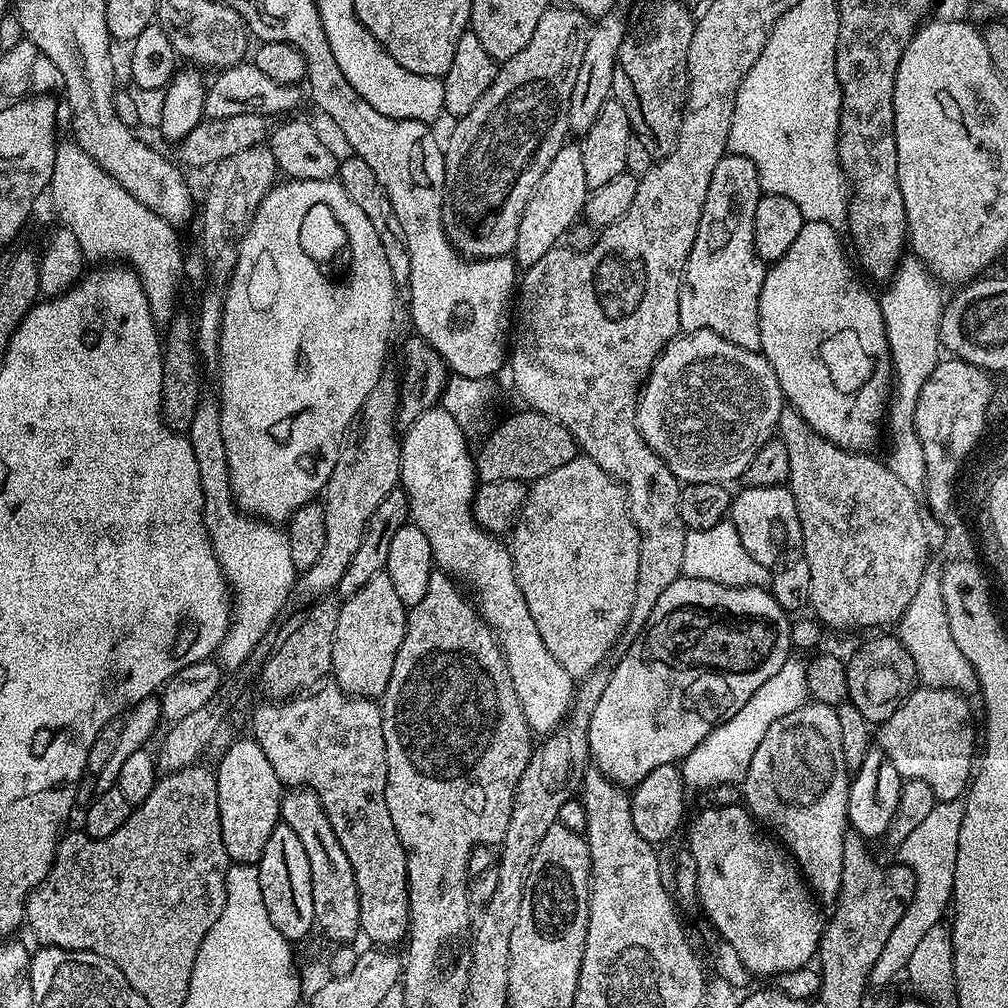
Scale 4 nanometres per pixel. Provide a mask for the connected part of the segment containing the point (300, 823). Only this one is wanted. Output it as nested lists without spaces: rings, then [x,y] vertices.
[[[306,787],[285,791],[280,797],[280,818],[282,823],[290,826],[290,830],[294,830],[294,834],[298,834],[302,847],[306,850],[306,858],[310,858],[315,927],[321,928],[333,940],[333,945],[355,941],[355,936],[359,937],[361,931],[354,870],[350,866],[350,858],[346,858],[346,850],[342,850],[342,842],[338,842],[338,837],[334,835],[330,818],[326,818],[326,810],[322,810],[318,794]]]

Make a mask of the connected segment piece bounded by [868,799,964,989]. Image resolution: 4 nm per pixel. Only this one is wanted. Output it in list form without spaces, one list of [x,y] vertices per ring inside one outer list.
[[[942,800],[936,803],[934,810],[918,827],[898,845],[899,863],[905,864],[914,874],[916,889],[910,906],[902,914],[898,926],[894,926],[890,938],[886,938],[886,946],[882,946],[882,954],[878,954],[878,962],[870,970],[868,983],[874,989],[884,988],[896,975],[903,973],[910,962],[910,954],[918,942],[929,932],[930,926],[941,923],[945,919],[944,911],[949,911],[950,901],[940,900],[940,872],[954,872],[956,859],[952,856],[952,812],[964,812],[964,800]]]

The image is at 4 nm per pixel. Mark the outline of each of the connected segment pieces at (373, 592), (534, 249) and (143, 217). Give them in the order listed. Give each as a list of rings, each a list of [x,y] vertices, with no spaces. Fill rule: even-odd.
[[[387,571],[370,578],[362,590],[347,597],[340,604],[338,626],[334,630],[331,675],[336,687],[349,696],[383,697],[407,625],[408,612],[398,599]]]
[[[565,142],[558,154],[554,154],[550,166],[546,166],[542,178],[538,178],[538,186],[534,186],[534,194],[530,194],[526,210],[522,210],[522,222],[518,222],[518,242],[514,249],[514,259],[521,269],[534,266],[534,262],[539,262],[551,248],[565,239],[573,224],[583,217],[589,191],[579,143]]]
[[[69,142],[61,143],[56,149],[54,158],[54,174],[50,185],[50,196],[52,192],[52,204],[60,211],[63,227],[68,228],[74,238],[78,238],[78,246],[82,250],[85,261],[100,260],[96,262],[123,262],[127,267],[133,269],[142,284],[142,290],[150,302],[152,317],[157,325],[164,326],[177,315],[176,299],[180,296],[180,275],[184,272],[184,256],[180,253],[180,244],[176,241],[177,229],[167,224],[161,216],[154,214],[130,190],[126,190],[111,176],[86,150],[82,150],[79,144]]]

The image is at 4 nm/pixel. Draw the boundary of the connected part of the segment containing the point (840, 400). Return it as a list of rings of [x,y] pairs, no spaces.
[[[813,220],[807,221],[802,226],[798,238],[794,238],[794,246],[790,246],[790,250],[786,250],[786,254],[782,254],[782,258],[775,261],[765,271],[762,294],[760,295],[760,333],[762,334],[760,352],[770,362],[774,374],[778,374],[778,386],[782,386],[785,401],[795,408],[798,414],[802,414],[802,418],[806,418],[806,422],[810,422],[814,431],[822,434],[822,438],[834,442],[838,448],[844,448],[848,452],[867,453],[872,450],[876,444],[876,439],[880,436],[880,424],[882,428],[882,421],[886,416],[886,405],[890,400],[890,389],[894,384],[892,351],[888,349],[886,326],[882,318],[880,301],[875,295],[872,297],[864,289],[863,282],[865,283],[865,281],[858,275],[854,264],[854,269],[852,269],[851,262],[844,257],[844,248],[840,245],[840,236],[836,232],[839,232],[837,225],[814,222]]]

